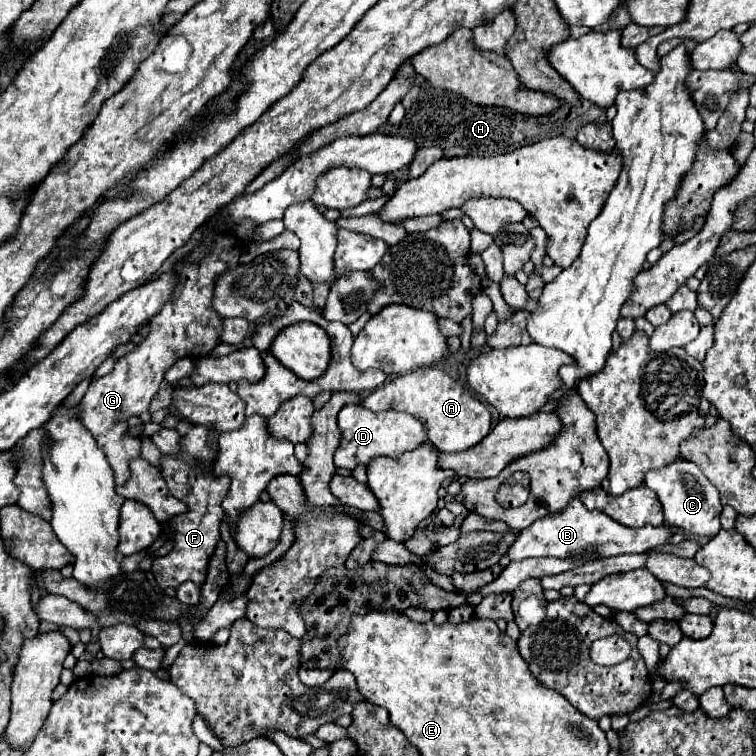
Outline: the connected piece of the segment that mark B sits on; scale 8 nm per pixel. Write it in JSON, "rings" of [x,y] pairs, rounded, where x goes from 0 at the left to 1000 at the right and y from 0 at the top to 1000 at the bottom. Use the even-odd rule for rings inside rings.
{"rings":[[[759,657],[749,673],[722,681],[712,687],[698,700],[688,702],[680,721],[675,724],[672,734],[677,742],[688,742],[696,737],[770,737],[770,731],[786,731],[788,738],[804,738],[821,733],[851,731],[856,728],[881,721],[886,716],[889,705],[884,697],[862,697],[854,694],[849,700],[833,700],[823,697],[820,692],[812,692],[804,681],[796,681],[796,676],[775,673],[765,657]]]}

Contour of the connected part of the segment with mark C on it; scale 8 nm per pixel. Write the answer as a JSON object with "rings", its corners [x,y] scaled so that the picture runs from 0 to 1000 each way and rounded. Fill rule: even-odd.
{"rings":[[[899,604],[897,610],[881,618],[857,623],[852,636],[870,655],[878,671],[878,687],[884,694],[899,697],[923,710],[944,710],[952,702],[955,665],[950,657],[950,647],[937,636],[937,631],[918,612]]]}

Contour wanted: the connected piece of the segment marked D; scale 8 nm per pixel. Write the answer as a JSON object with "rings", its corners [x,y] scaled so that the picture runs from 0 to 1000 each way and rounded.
{"rings":[[[481,536],[452,538],[447,546],[447,567],[450,567],[452,583],[442,602],[442,612],[444,618],[458,618],[463,623],[474,615],[487,615],[495,604],[503,604],[503,602],[526,607],[532,599],[548,597],[553,589],[563,583],[561,562],[545,549],[529,546],[529,544],[495,546],[495,544],[487,544]]]}

